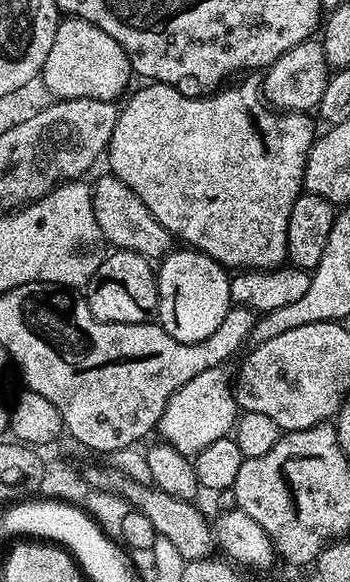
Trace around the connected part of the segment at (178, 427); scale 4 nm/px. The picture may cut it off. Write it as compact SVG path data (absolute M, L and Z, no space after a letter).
M225 367L204 370L204 374L196 374L192 382L184 382L162 410L158 419L157 435L165 443L171 444L180 454L194 457L197 452L216 438L231 435L234 422L240 415L238 403L234 400L232 376L226 373Z

